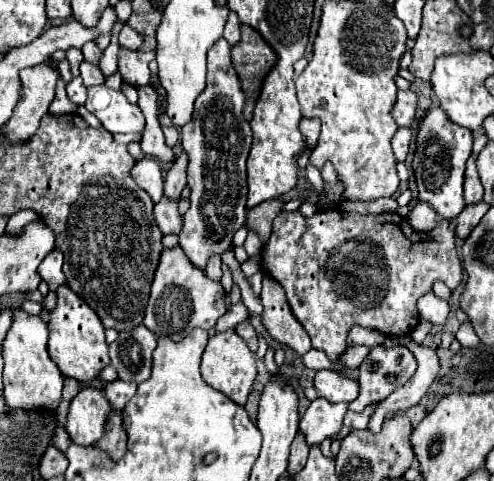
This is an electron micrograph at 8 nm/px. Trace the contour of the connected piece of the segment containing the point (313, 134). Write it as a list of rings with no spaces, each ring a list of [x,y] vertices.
[[[303,119],[301,131],[307,139],[307,147],[313,149],[317,145],[317,139],[319,139],[319,133],[321,133],[321,121],[319,119]]]

